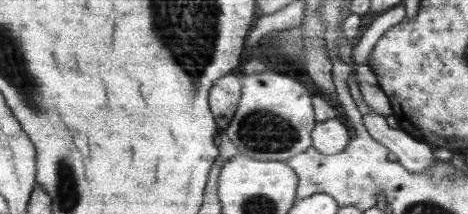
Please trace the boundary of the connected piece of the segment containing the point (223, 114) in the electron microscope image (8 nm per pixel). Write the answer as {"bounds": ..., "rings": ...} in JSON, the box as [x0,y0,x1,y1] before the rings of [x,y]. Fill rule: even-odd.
{"bounds":[210,75,242,131],"rings":[[[226,75],[215,82],[210,93],[210,106],[222,131],[234,119],[241,97],[242,83],[235,75]]]}

